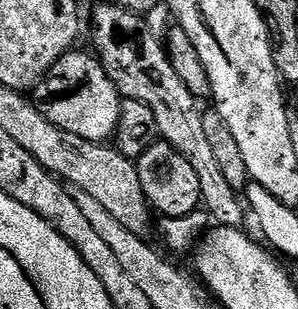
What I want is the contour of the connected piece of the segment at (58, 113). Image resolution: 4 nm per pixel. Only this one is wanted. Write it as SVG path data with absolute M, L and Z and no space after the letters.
M80 48L63 54L59 62L54 63L52 69L36 83L30 97L50 124L58 124L58 128L74 132L74 136L82 136L82 140L107 143L120 127L122 95L99 58L88 54L83 54Z

